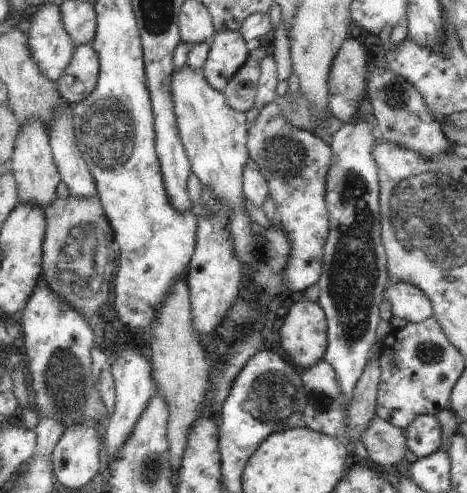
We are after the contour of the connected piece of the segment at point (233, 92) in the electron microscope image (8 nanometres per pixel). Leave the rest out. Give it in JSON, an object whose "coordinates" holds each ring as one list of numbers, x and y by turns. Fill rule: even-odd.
{"coordinates":[[246,64,232,79,224,90,224,95,230,108,236,112,250,110,256,102,256,91,260,78,260,66]]}

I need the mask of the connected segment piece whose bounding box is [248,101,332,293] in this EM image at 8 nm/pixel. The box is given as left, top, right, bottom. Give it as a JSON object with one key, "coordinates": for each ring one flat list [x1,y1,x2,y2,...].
{"coordinates":[[274,101,268,103,260,112,260,118,252,126,248,126,248,150,249,160,254,160,258,166,260,174,268,182,270,198,276,204,278,220,282,230,288,236,290,242,290,256,288,264,282,272,284,276,284,288,286,291,304,292,306,288,314,286,322,276,323,248,329,231,329,212,326,208,326,177,330,164,332,164,331,144,325,144,321,136,316,136,313,132,294,128,288,124,280,114,280,108]]}

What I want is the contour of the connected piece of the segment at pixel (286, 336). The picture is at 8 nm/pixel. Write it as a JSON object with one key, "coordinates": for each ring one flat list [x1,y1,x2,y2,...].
{"coordinates":[[302,298,292,303,279,334,287,357,299,370,306,370,324,358,327,320,318,302]]}

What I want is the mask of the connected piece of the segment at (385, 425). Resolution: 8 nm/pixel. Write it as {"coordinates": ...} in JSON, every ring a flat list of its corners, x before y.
{"coordinates":[[374,414,360,441,366,448,370,463,382,470,394,471,408,452,406,438,401,428,382,420]]}

